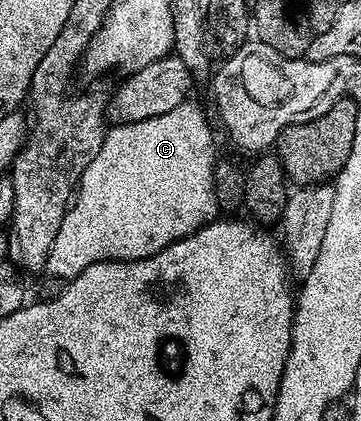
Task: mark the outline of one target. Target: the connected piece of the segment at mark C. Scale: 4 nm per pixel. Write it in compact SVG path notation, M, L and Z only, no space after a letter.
M189 100L178 104L171 112L166 112L166 116L150 116L150 120L138 120L137 122L127 122L121 126L113 125L105 133L102 148L98 148L98 156L90 160L86 172L82 172L79 187L74 195L74 201L64 212L62 228L58 228L58 236L54 236L54 244L50 244L50 256L46 267L47 273L53 278L71 280L77 278L86 268L90 268L99 262L133 262L139 258L153 258L162 248L166 248L172 242L182 240L190 236L199 226L204 226L213 221L217 213L216 193L212 185L214 184L214 168L218 161L216 146L212 143L212 130L208 127L208 118Z

